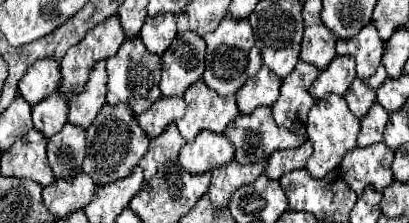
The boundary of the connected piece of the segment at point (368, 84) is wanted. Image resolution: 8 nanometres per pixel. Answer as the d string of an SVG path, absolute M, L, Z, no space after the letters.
M383 66L377 68L373 78L367 78L367 80L355 78L355 82L351 84L351 90L347 90L347 94L345 94L345 100L349 104L349 110L357 118L363 118L367 114L367 110L373 106L373 102L377 100L375 92L385 82L385 78L387 78L387 72Z

